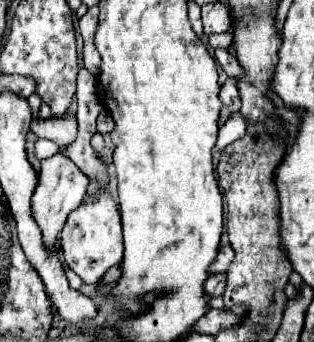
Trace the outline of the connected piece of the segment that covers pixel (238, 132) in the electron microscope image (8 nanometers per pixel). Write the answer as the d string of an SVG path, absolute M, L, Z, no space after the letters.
M235 112L233 116L229 116L229 120L219 128L219 140L217 140L217 148L223 150L227 144L239 140L245 136L245 116L241 112Z

